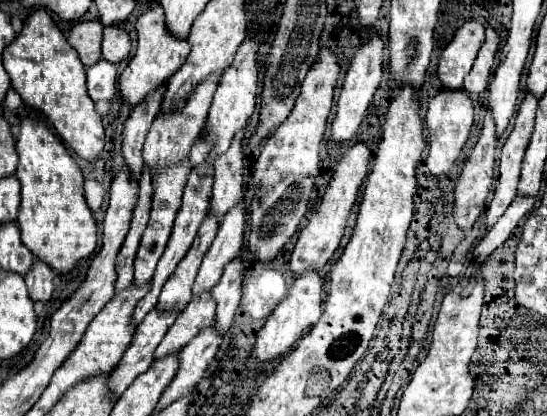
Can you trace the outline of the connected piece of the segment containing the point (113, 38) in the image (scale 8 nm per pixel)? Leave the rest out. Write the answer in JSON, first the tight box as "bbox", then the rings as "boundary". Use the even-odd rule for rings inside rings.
{"bbox":[102,25,130,63],"boundary":[[[108,25],[104,29],[104,37],[102,37],[102,57],[110,63],[120,63],[128,57],[130,53],[130,35],[116,27],[116,25]]]}

